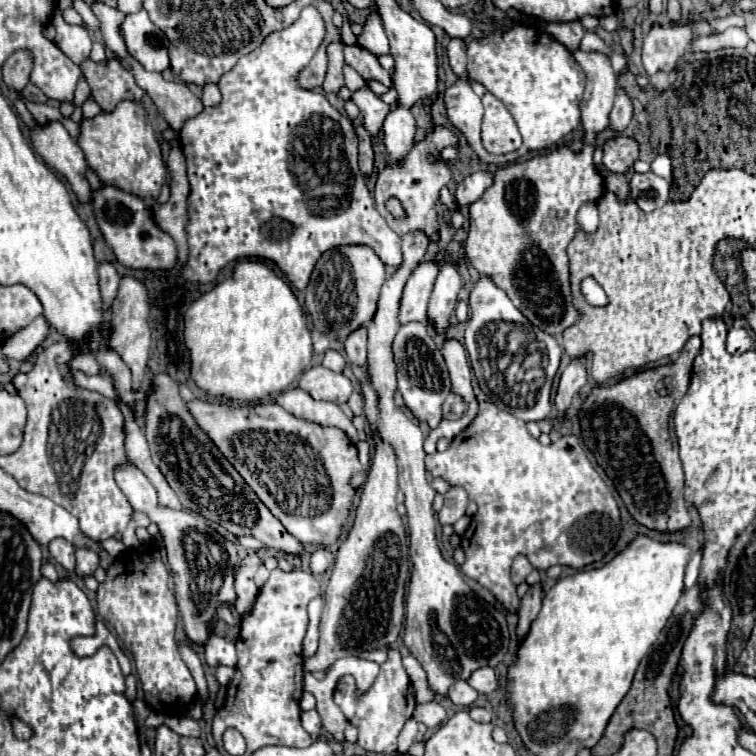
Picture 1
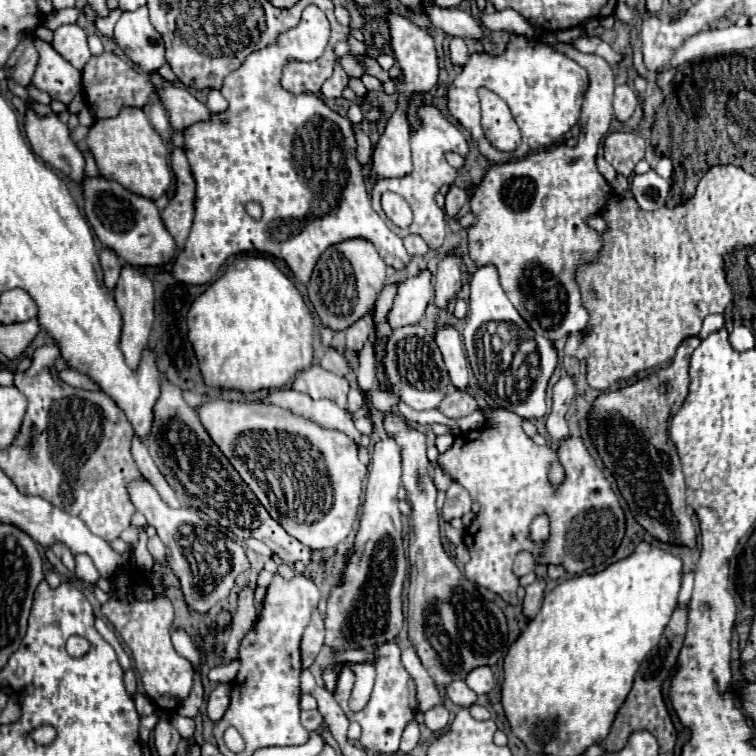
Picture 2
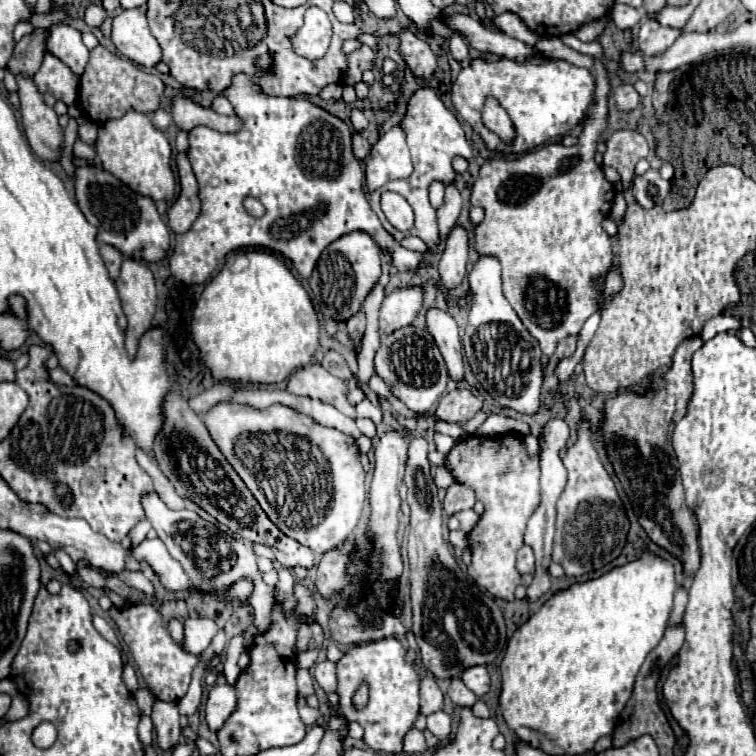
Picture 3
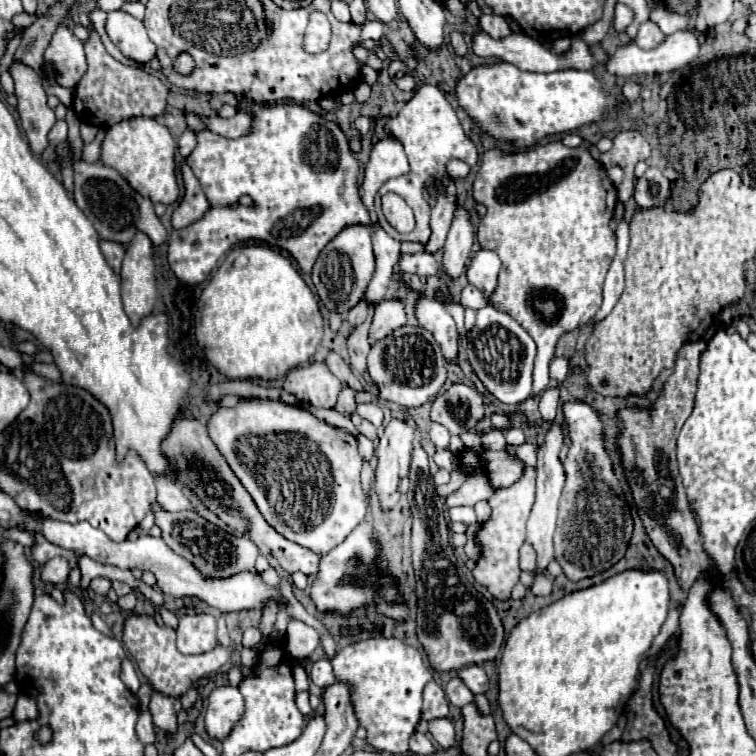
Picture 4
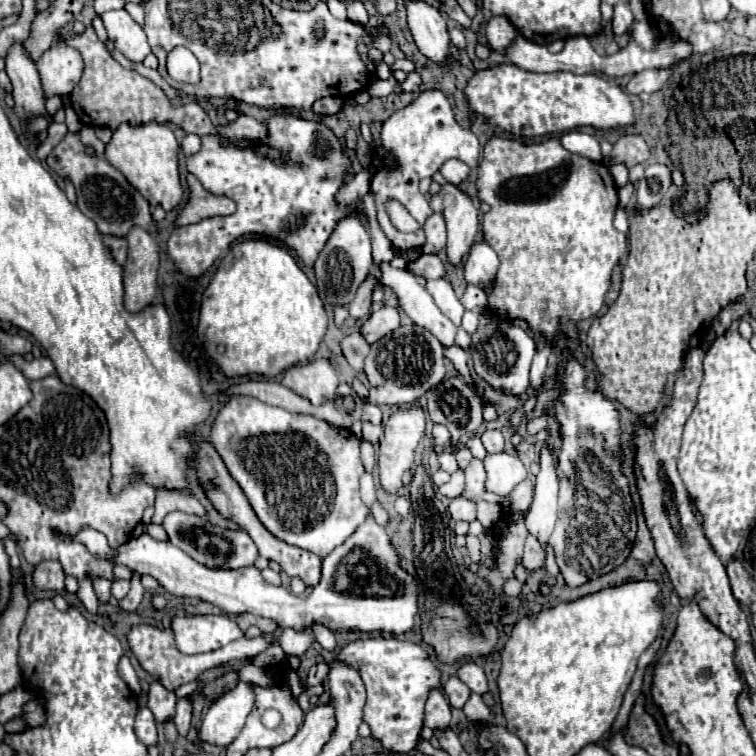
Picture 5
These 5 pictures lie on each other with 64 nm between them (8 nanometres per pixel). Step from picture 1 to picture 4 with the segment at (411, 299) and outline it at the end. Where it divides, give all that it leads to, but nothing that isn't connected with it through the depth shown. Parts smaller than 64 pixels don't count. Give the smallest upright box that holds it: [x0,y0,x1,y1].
[370,300,406,340]

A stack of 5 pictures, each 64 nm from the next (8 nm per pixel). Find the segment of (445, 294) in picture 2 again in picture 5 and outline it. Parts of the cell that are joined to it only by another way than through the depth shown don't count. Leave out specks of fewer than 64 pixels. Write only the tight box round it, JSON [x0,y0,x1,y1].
[430,184,478,266]

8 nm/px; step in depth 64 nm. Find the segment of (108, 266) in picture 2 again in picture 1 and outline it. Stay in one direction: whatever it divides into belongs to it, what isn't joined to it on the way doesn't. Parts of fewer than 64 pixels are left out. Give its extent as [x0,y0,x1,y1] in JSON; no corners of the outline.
[98,262,120,312]

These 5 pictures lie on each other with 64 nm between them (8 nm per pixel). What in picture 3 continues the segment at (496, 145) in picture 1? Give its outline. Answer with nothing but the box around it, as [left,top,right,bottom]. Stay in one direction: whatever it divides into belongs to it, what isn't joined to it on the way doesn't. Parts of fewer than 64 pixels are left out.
[482,98,516,144]

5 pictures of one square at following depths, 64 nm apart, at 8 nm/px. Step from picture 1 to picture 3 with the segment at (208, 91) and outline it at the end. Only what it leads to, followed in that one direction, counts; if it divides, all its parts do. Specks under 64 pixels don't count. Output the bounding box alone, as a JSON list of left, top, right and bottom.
[211,96,234,116]

